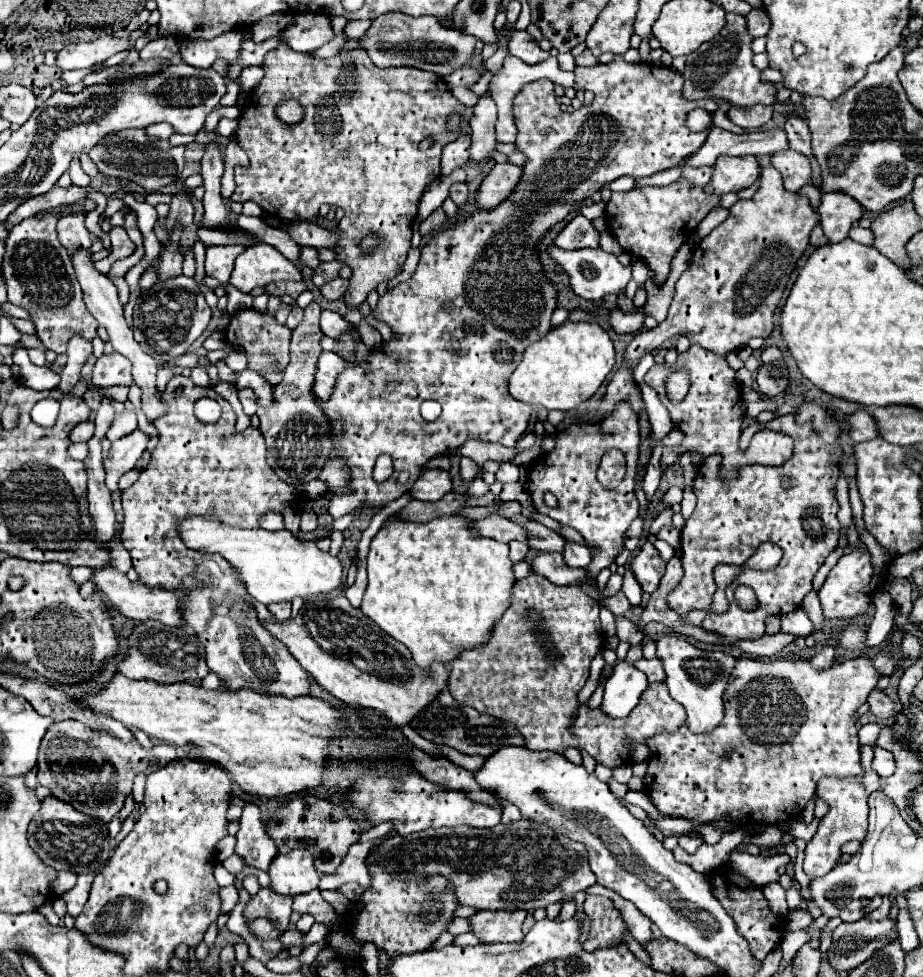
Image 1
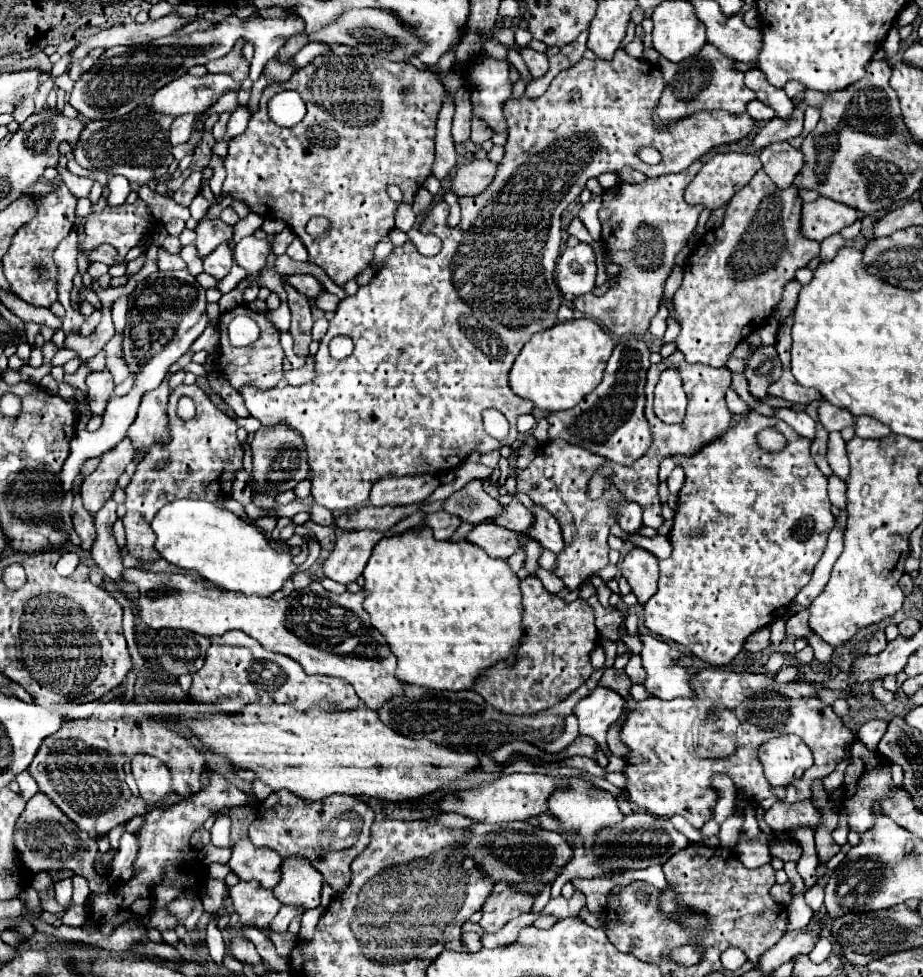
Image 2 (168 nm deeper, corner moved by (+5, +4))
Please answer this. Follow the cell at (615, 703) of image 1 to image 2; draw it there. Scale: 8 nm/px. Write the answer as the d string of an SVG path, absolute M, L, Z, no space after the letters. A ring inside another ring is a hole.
M596 686L590 696L582 698L580 704L574 706L574 714L580 720L580 734L594 738L606 750L606 732L612 722L616 722L622 714L624 698L606 686Z

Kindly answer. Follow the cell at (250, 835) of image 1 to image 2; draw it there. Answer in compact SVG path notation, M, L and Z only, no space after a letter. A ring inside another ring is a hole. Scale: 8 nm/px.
M244 838L232 846L228 866L240 880L258 880L264 888L274 888L280 880L280 862L282 858L276 852L256 848L248 838Z

